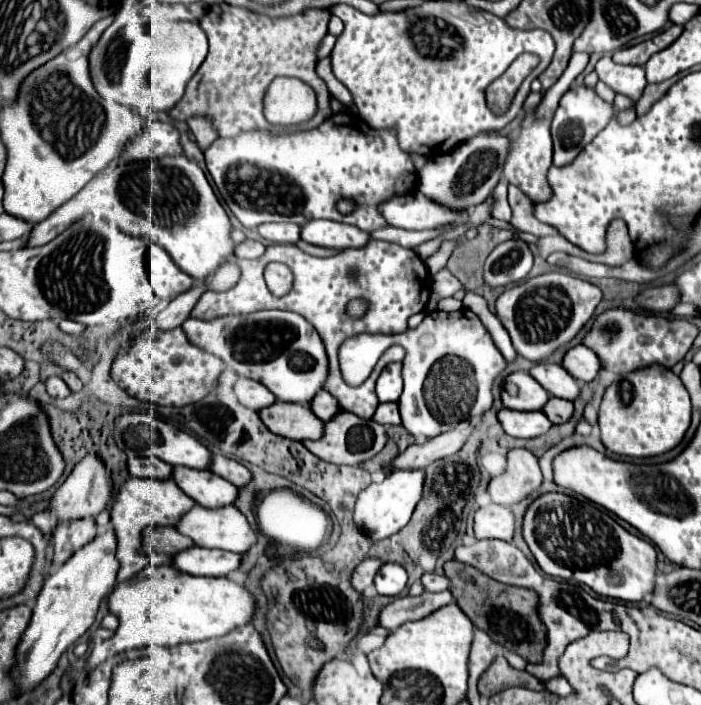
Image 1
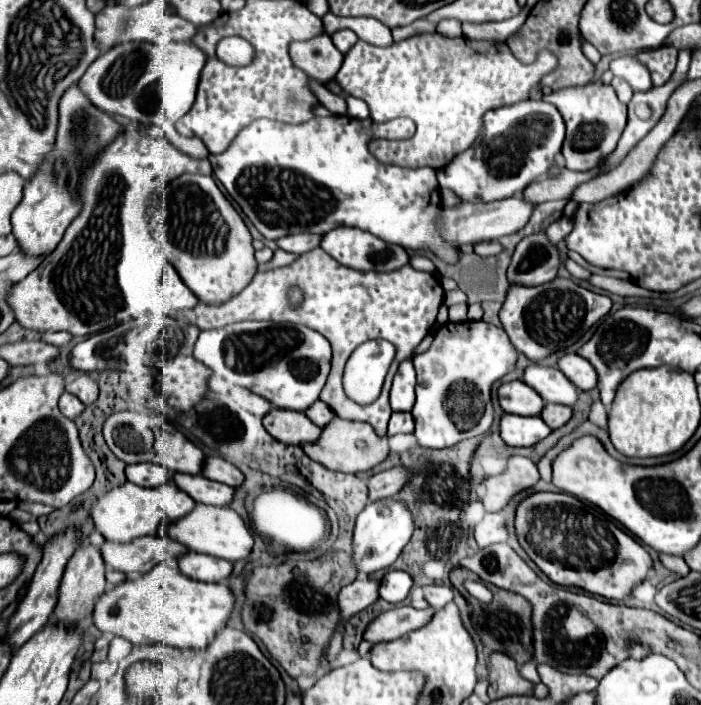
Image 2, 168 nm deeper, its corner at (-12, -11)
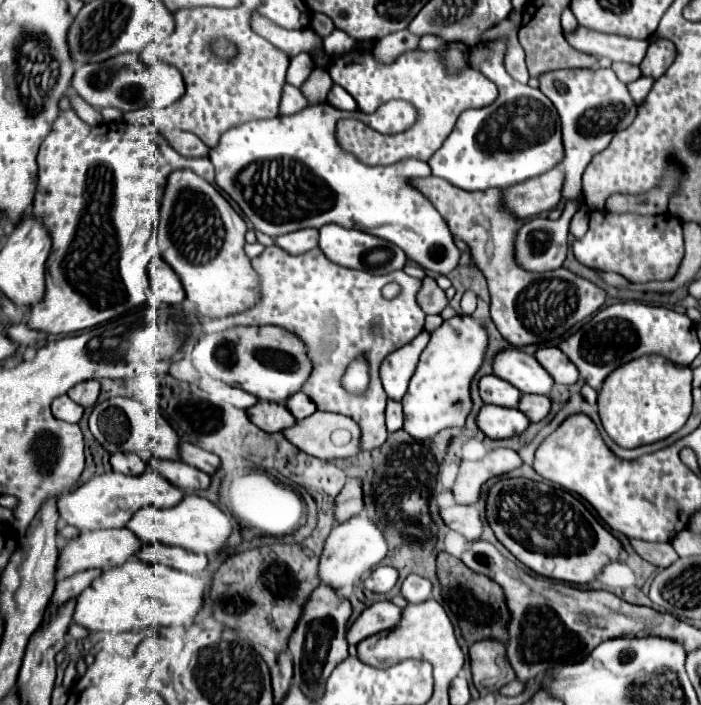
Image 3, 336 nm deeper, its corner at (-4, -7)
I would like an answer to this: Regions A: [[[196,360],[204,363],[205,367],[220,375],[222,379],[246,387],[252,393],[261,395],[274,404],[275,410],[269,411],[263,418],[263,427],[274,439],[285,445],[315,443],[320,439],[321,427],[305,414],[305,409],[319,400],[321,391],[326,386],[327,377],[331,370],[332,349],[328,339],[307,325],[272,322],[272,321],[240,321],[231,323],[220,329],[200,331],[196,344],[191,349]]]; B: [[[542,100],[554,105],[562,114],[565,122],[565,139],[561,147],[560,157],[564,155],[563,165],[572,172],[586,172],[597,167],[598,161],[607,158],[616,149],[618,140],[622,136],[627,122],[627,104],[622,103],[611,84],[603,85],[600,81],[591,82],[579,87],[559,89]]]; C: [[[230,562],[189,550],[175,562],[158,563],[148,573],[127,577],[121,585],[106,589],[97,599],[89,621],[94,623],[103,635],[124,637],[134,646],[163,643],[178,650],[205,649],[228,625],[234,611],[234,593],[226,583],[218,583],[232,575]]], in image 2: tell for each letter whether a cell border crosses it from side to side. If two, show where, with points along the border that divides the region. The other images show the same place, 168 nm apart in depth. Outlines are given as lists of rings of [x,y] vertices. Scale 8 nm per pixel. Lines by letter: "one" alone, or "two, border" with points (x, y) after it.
A: two, border (275, 408), (287, 408), (304, 412)
B: one
C: two, border (175, 561), (176, 566), (187, 576), (204, 582), (217, 583)

